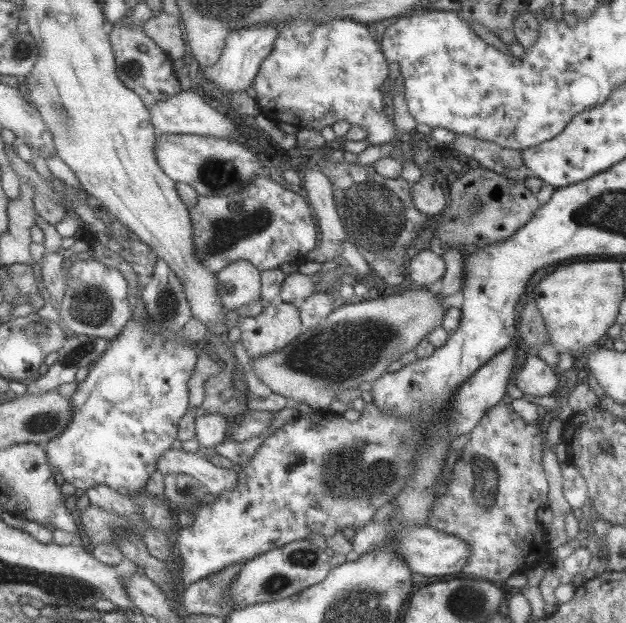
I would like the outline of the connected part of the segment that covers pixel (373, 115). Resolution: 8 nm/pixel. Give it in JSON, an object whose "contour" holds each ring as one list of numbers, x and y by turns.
{"contour":[[298,18,285,23,270,56,254,78,253,90,260,114,297,129,320,130,338,120,363,127,371,145,393,142,397,134,392,119,383,113,381,84,388,79,388,62,363,23,345,18,327,18,315,23]]}

